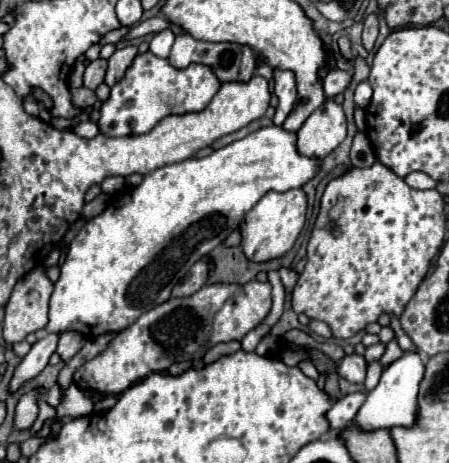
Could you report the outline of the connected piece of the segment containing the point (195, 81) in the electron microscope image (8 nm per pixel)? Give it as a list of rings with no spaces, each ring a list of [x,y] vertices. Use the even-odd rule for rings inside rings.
[[[139,52],[125,76],[111,88],[109,98],[101,104],[101,118],[97,122],[99,132],[107,138],[147,134],[165,116],[201,112],[219,88],[221,80],[205,64],[189,64],[179,70],[173,68],[169,60],[157,58],[153,52]]]

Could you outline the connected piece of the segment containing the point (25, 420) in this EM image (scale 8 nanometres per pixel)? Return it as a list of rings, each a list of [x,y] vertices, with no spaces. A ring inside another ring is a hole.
[[[31,390],[29,394],[25,394],[15,410],[15,428],[31,428],[35,418],[37,418],[37,398],[39,398],[41,390]]]

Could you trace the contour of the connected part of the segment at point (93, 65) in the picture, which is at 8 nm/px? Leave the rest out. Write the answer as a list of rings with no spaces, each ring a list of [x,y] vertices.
[[[103,58],[87,62],[85,74],[83,74],[83,86],[89,90],[95,90],[103,82],[105,70],[107,70],[107,60],[103,60]]]

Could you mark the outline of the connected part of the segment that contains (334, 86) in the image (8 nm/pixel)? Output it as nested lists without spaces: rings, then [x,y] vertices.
[[[329,70],[325,80],[323,80],[323,90],[325,90],[325,96],[327,98],[333,98],[335,94],[341,94],[347,86],[349,86],[349,80],[351,80],[351,74],[347,72],[341,72],[341,70]]]

